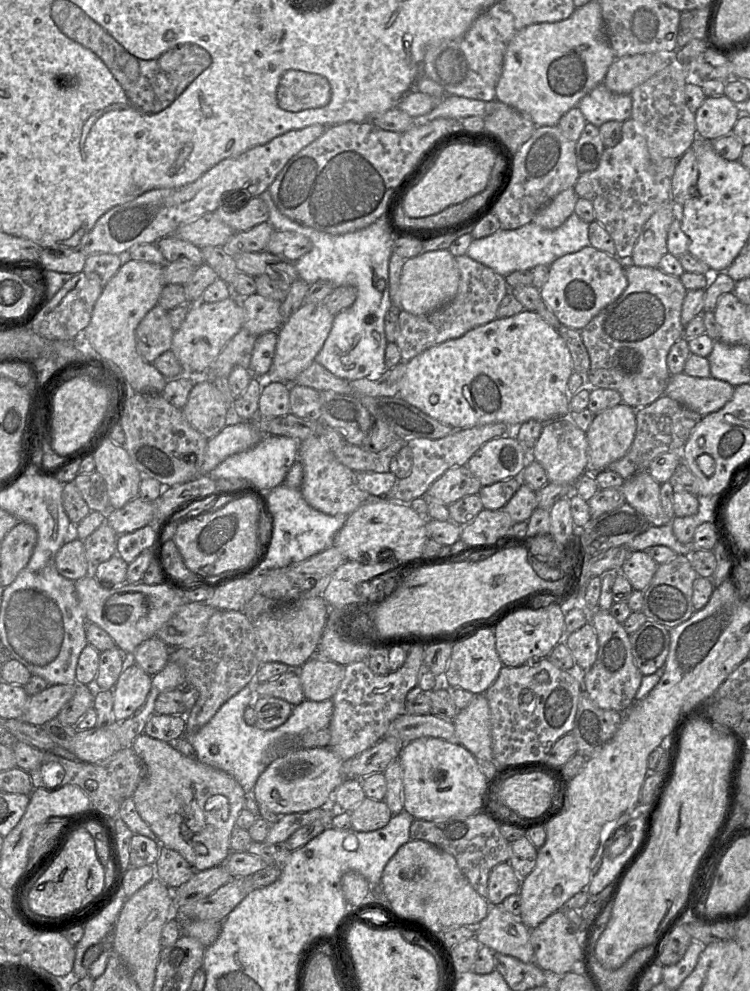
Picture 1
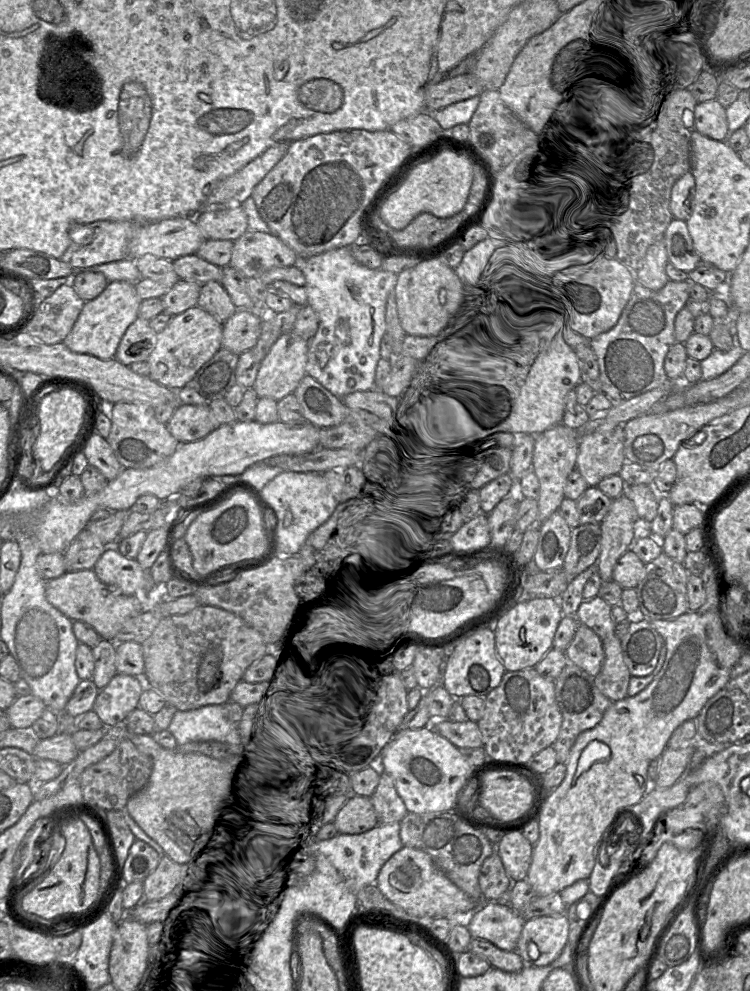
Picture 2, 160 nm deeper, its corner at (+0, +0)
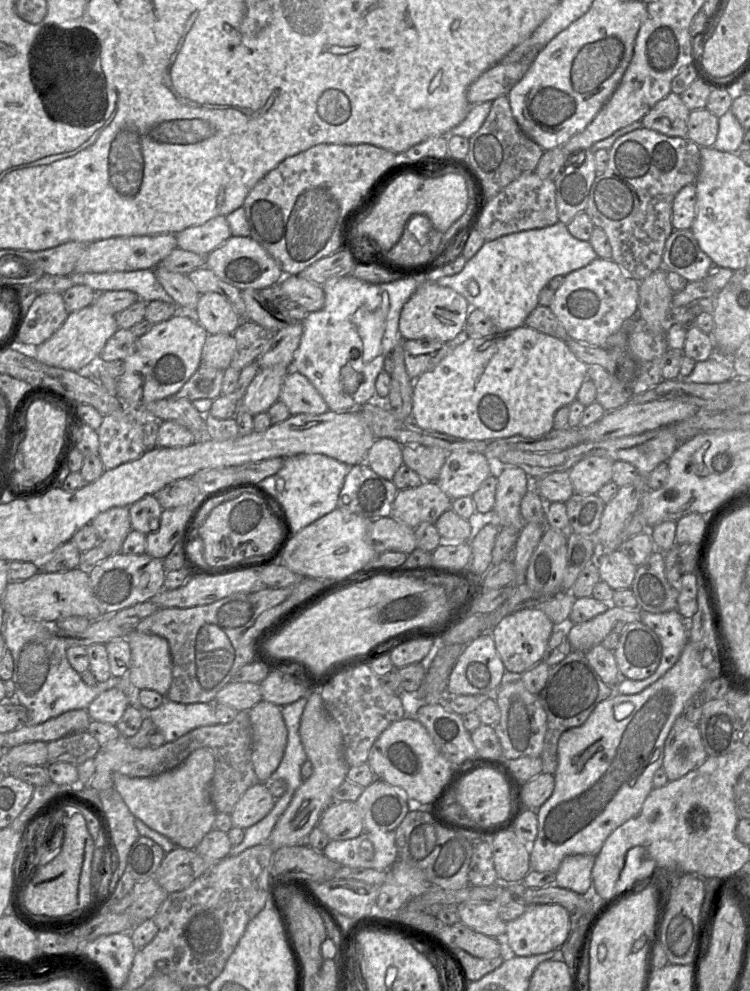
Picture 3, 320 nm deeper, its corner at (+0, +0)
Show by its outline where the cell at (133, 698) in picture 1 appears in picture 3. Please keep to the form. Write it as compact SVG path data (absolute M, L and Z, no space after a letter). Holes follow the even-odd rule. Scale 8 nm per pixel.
M114 687L94 699L88 706L87 712L93 721L116 725L128 706L129 699L126 693Z

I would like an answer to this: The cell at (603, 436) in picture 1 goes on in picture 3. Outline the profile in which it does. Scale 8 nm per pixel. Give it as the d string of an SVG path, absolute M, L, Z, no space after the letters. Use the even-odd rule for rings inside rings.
M589 456L569 469L574 493L597 494L602 486L612 480L615 461L602 456Z

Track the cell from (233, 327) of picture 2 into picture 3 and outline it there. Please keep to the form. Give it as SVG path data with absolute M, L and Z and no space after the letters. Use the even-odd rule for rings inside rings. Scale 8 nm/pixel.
M208 334L201 355L201 365L225 370L230 366L236 340L233 334Z

